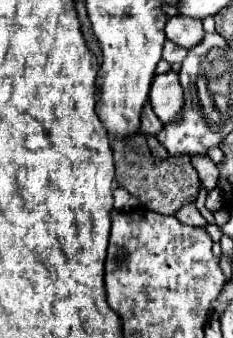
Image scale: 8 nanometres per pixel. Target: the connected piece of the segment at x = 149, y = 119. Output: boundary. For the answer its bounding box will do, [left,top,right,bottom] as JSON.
[141,104,163,136]

